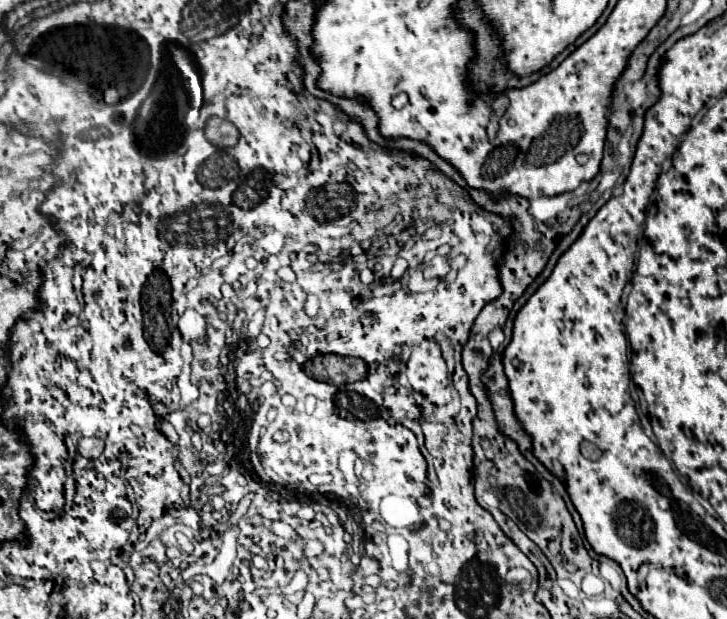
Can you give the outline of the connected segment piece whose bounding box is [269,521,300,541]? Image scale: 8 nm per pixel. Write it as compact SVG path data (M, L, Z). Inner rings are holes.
M269 521L269 524L271 524L270 530L273 533L278 534L278 536L287 536L287 539L290 541L296 541L300 539L299 535L294 531L294 529L284 522Z

